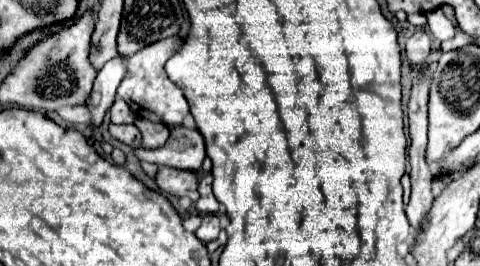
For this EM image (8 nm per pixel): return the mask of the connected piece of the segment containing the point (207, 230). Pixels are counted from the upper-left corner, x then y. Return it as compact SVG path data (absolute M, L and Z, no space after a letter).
M204 214L202 216L202 224L196 230L196 236L202 242L210 242L210 240L216 240L218 234L220 234L220 220L218 220L218 216L216 214Z

